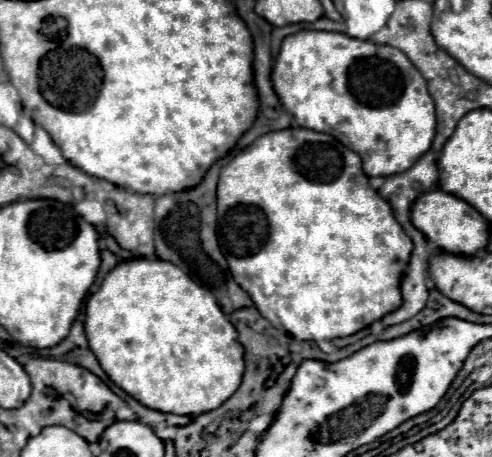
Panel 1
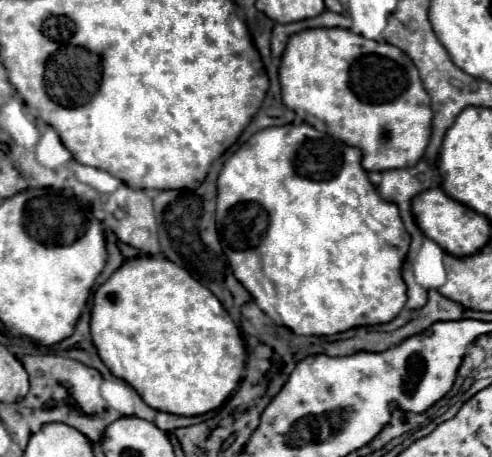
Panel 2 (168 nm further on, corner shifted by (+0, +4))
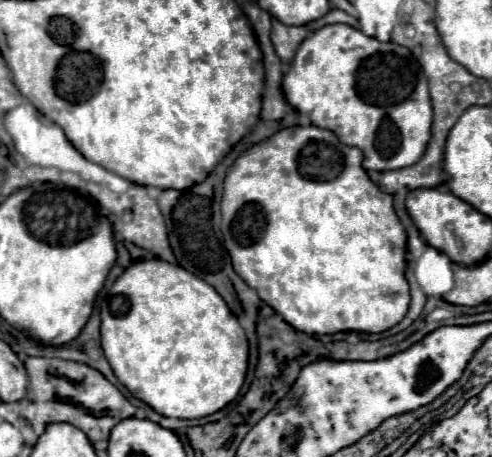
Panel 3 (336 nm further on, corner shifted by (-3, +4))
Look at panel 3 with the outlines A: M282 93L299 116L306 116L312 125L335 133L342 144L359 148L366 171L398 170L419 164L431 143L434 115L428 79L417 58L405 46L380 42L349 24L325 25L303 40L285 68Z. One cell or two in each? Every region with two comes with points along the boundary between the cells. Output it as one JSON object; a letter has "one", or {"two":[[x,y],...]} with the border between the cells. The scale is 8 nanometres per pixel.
{"A":"one"}

